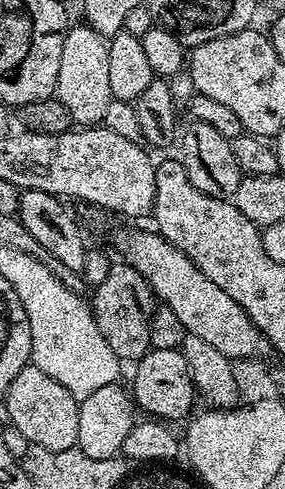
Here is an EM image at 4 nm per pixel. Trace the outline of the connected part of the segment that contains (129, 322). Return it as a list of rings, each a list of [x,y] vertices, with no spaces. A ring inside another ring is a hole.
[[[114,262],[110,266],[110,275],[102,281],[90,296],[92,317],[102,330],[102,338],[106,338],[106,346],[114,350],[114,354],[122,362],[141,360],[152,348],[150,342],[150,318],[154,307],[152,287],[129,264]]]

